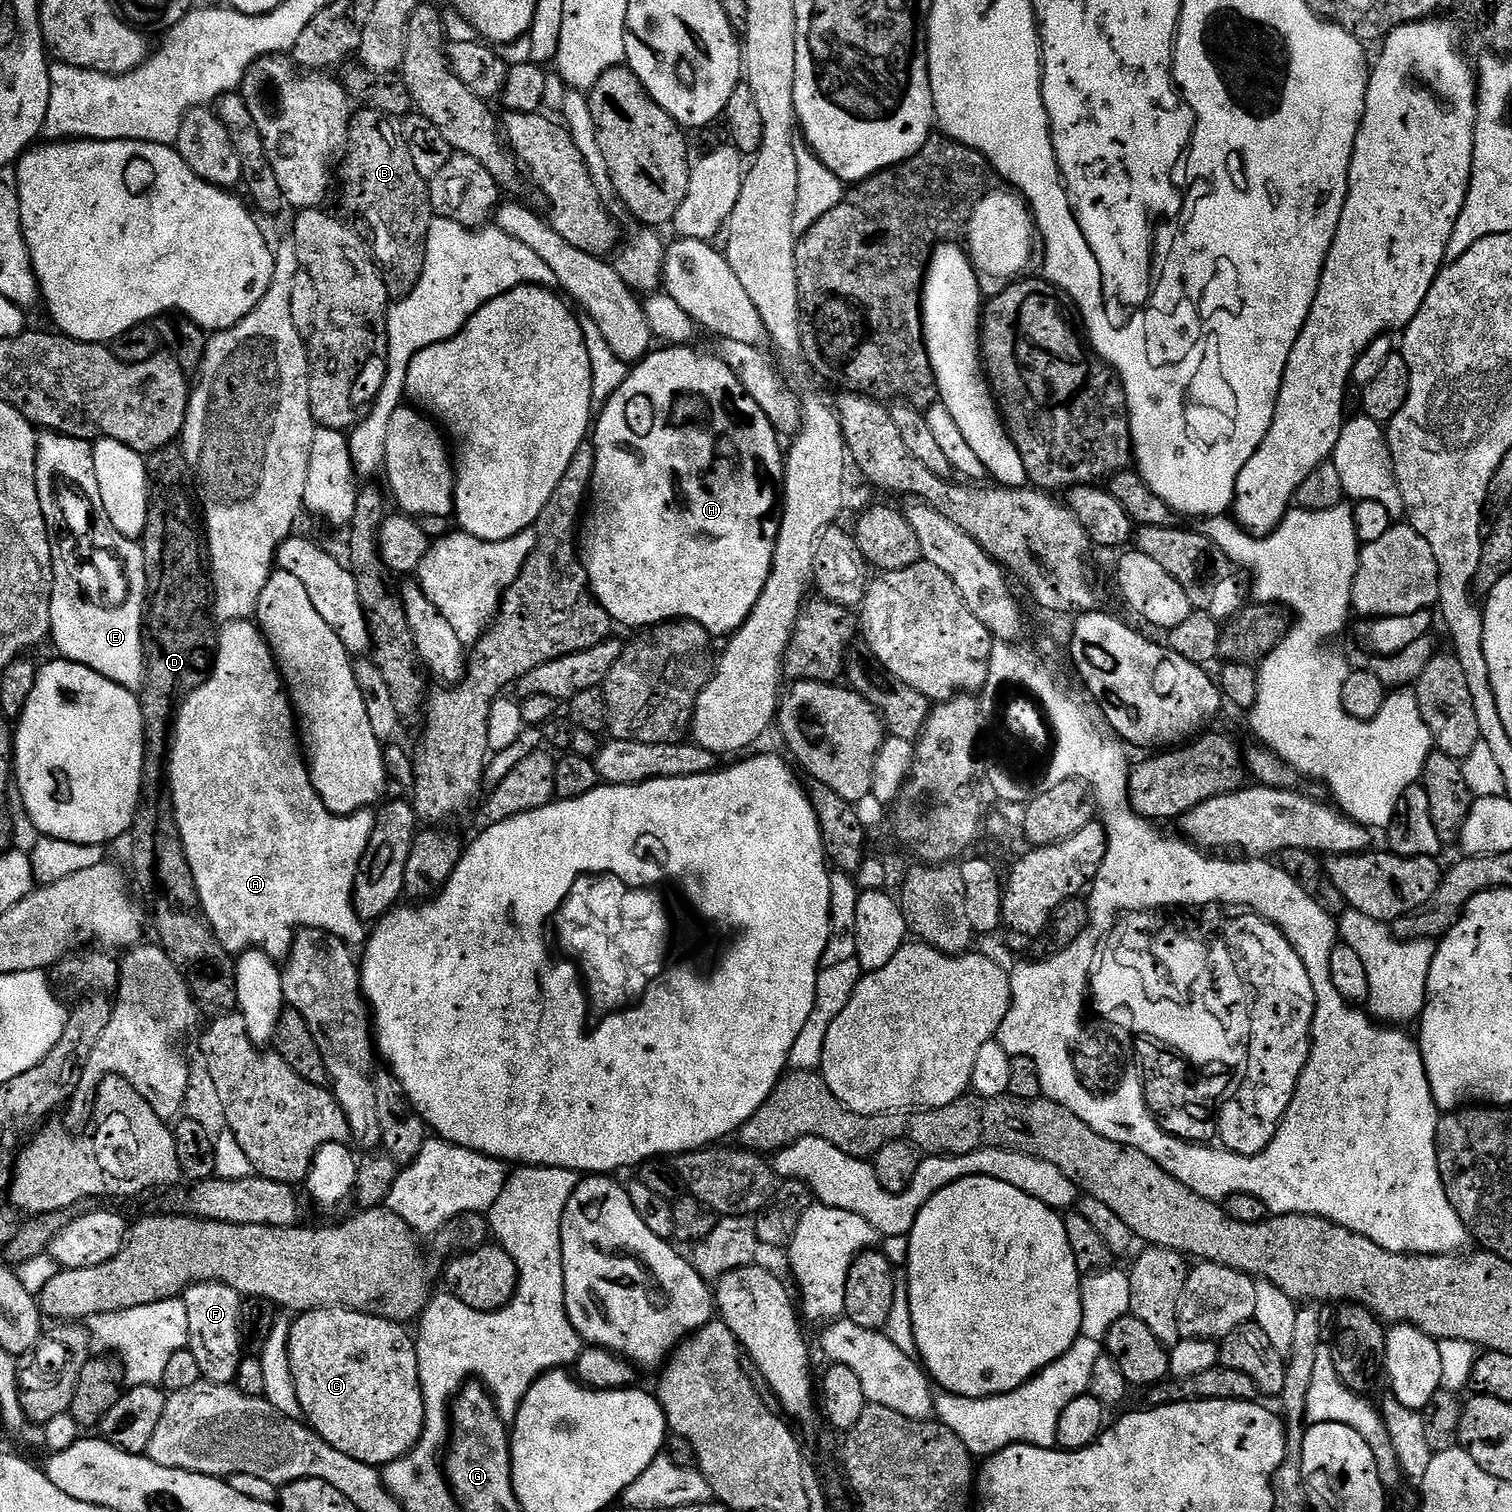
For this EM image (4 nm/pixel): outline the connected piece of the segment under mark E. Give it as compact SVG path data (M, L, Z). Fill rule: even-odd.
M121 539L118 555L123 563L124 570L132 581L132 598L128 608L124 612L99 612L99 610L73 610L62 602L62 597L52 594L52 631L50 633L51 643L56 643L56 648L65 660L72 660L75 664L86 666L114 682L118 682L123 688L128 688L134 693L139 693L144 686L144 634L142 625L144 623L144 598L148 595L146 586L146 562L142 559L142 548L139 543L131 540Z

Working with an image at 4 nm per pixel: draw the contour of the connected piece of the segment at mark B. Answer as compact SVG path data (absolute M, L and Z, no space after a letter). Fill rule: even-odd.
M361 107L348 125L348 142L343 153L344 165L339 165L338 180L344 183L344 204L372 231L370 248L377 265L382 269L385 283L393 297L403 298L411 294L424 272L428 231L434 219L432 199L428 193L429 181L414 170L410 150L406 150L401 133L392 129L393 121L385 113Z

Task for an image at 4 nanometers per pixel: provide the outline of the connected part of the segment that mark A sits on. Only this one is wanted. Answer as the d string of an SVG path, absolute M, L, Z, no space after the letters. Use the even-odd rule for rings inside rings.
M235 620L234 623L225 624L219 629L218 647L214 652L214 663L211 665L208 679L197 684L181 704L184 705L181 708L179 705L178 715L174 720L174 735L170 740L166 787L172 793L172 811L180 831L180 841L190 862L190 870L194 874L194 886L198 890L200 909L204 911L204 919L208 921L208 927L214 933L215 943L219 947L221 944L226 951L233 954L246 952L250 948L259 948L275 962L283 961L287 957L292 948L292 937L301 928L326 930L342 938L350 946L363 945L366 940L366 928L354 910L352 894L356 886L356 875L360 869L360 859L366 854L366 846L370 842L372 831L376 828L376 812L365 810L349 816L335 816L314 790L312 780L308 777L308 765L302 751L302 741L298 735L298 721L292 702L288 698L288 690L284 687L284 679L276 668L276 659L273 658L264 635L252 620Z

